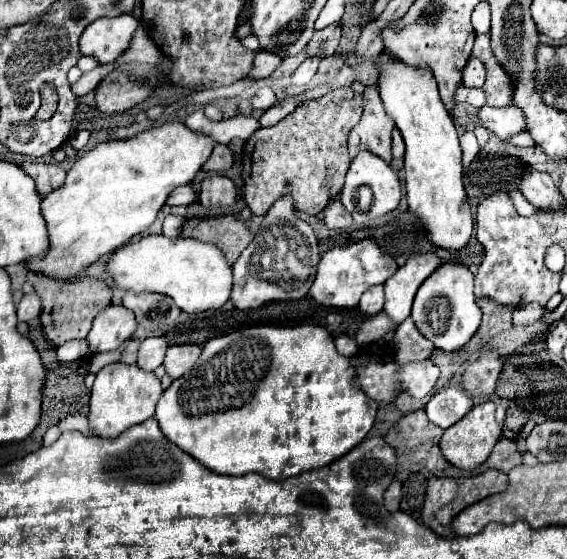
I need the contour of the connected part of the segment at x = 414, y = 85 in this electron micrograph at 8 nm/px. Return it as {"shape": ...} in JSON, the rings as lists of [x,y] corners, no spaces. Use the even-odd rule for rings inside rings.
{"shape":[[[386,51],[378,55],[376,65],[380,71],[378,89],[384,109],[394,119],[406,143],[404,171],[408,207],[422,219],[432,245],[458,251],[468,243],[474,221],[462,185],[462,153],[458,133],[438,95],[438,83],[428,65],[414,67]]]}

